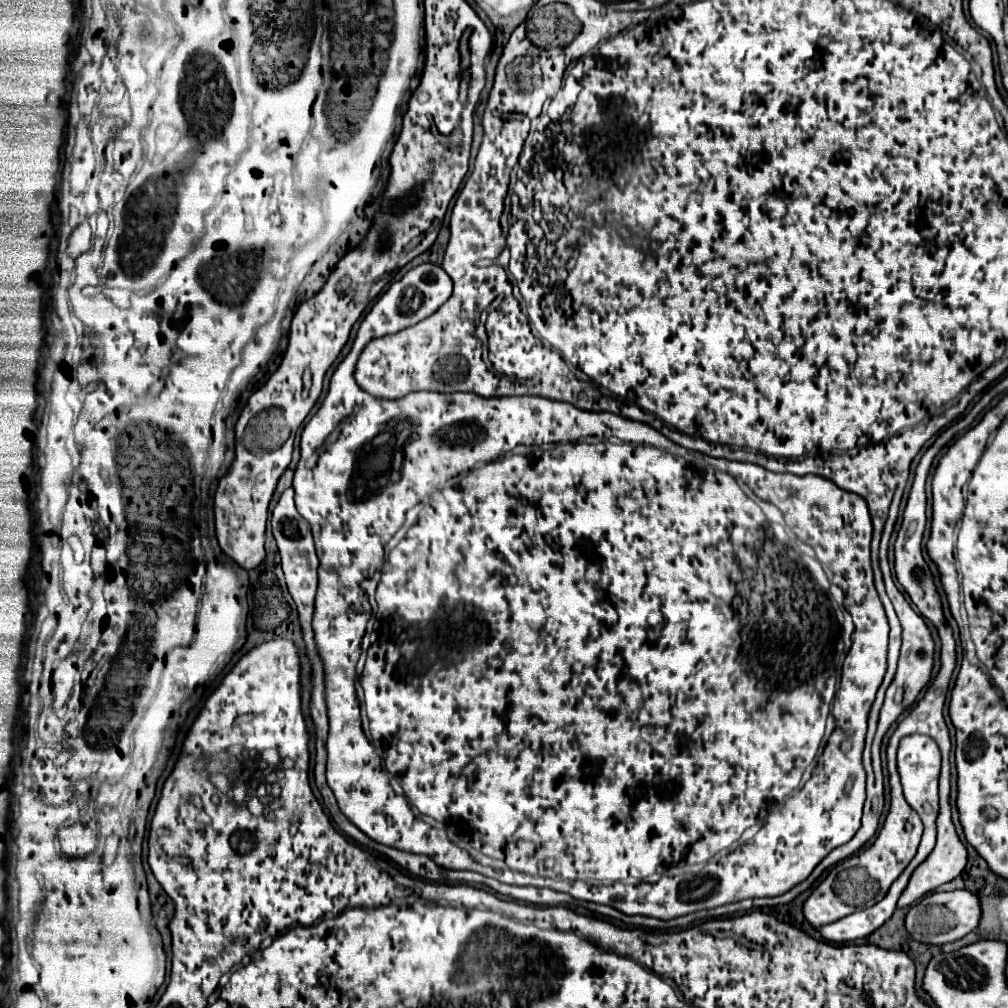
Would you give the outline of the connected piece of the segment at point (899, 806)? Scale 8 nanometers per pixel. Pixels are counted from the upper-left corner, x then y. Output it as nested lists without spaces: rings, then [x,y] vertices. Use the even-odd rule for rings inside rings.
[[[896,768],[896,774],[890,774],[890,790],[892,790],[890,812],[886,816],[882,830],[878,832],[878,838],[862,854],[848,858],[848,904],[856,906],[856,910],[870,908],[886,896],[892,882],[902,874],[902,870],[914,858],[920,836],[922,836],[922,822],[920,822],[918,814],[908,806],[908,802],[902,796],[902,784],[900,784],[900,776],[898,776],[898,768]],[[854,860],[858,860],[856,866],[860,866],[860,868],[854,868]]]

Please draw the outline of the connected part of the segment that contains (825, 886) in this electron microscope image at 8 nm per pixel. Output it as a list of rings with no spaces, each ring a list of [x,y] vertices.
[[[832,876],[822,880],[818,888],[810,894],[810,898],[804,902],[804,916],[812,926],[826,926],[848,916],[848,904],[836,896],[832,884]]]

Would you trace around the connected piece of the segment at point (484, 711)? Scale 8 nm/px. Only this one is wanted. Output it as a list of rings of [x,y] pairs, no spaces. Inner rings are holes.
[[[420,264],[420,266],[416,266],[416,268],[412,268],[412,270],[408,270],[408,272],[406,272],[406,274],[404,274],[404,276],[402,276],[402,278],[400,278],[400,280],[398,280],[398,282],[394,282],[394,284],[392,284],[392,286],[390,286],[390,288],[388,288],[388,290],[386,290],[386,292],[384,292],[384,294],[382,294],[382,296],[380,296],[380,300],[378,300],[378,302],[376,302],[376,304],[374,304],[374,306],[372,306],[372,310],[370,310],[370,312],[368,312],[368,314],[366,314],[366,316],[364,316],[364,320],[362,320],[362,324],[360,324],[360,328],[358,328],[358,334],[356,334],[356,340],[354,340],[354,344],[352,344],[352,348],[350,348],[350,352],[348,352],[348,356],[346,356],[346,358],[344,358],[344,360],[342,360],[342,362],[340,362],[340,364],[338,364],[338,368],[336,368],[336,370],[334,370],[334,374],[332,374],[332,380],[330,380],[330,390],[328,390],[328,396],[326,396],[326,398],[324,398],[324,402],[322,402],[322,406],[320,406],[320,408],[318,408],[318,412],[316,412],[316,414],[314,414],[314,416],[312,416],[312,418],[310,418],[310,422],[308,422],[308,424],[306,424],[306,428],[304,428],[304,430],[302,430],[302,438],[300,438],[300,460],[298,460],[298,466],[296,466],[296,472],[294,472],[294,482],[292,482],[292,488],[294,488],[294,492],[296,492],[296,508],[298,508],[298,512],[300,512],[300,516],[302,516],[302,518],[306,518],[306,520],[308,520],[308,524],[310,524],[310,528],[312,528],[312,536],[314,536],[314,544],[316,544],[316,554],[318,554],[318,560],[320,560],[320,568],[318,568],[318,594],[316,594],[316,610],[314,610],[314,618],[312,618],[312,628],[314,628],[314,636],[316,636],[316,646],[318,646],[318,652],[320,652],[320,658],[322,658],[322,664],[324,664],[324,684],[326,684],[326,686],[324,686],[324,690],[326,690],[326,692],[324,692],[324,694],[326,694],[326,708],[328,708],[328,740],[326,740],[326,752],[328,752],[328,760],[326,760],[326,780],[328,780],[328,786],[330,786],[330,788],[332,788],[332,792],[334,792],[334,796],[336,796],[336,802],[338,802],[338,808],[340,808],[340,812],[342,812],[342,814],[344,814],[344,816],[348,816],[348,820],[350,820],[350,822],[352,822],[352,824],[356,824],[356,826],[358,826],[358,828],[360,828],[360,830],[362,830],[362,832],[364,832],[364,834],[368,834],[368,836],[370,836],[370,838],[372,838],[372,840],[376,840],[376,842],[380,842],[380,844],[386,844],[386,846],[392,846],[392,848],[396,848],[396,850],[404,850],[404,852],[414,852],[414,854],[426,854],[426,856],[430,856],[430,858],[432,858],[432,860],[434,860],[434,862],[436,862],[436,864],[438,864],[438,866],[442,866],[442,868],[448,868],[448,870],[472,870],[472,872],[478,872],[478,874],[484,874],[484,876],[490,876],[490,878],[496,878],[496,880],[500,880],[500,882],[506,882],[506,884],[516,884],[516,886],[536,886],[536,888],[550,888],[550,890],[556,890],[556,892],[564,892],[564,894],[570,894],[570,896],[572,896],[572,898],[578,898],[578,900],[586,900],[586,902],[596,902],[596,904],[606,904],[606,906],[612,906],[612,908],[616,908],[616,910],[620,910],[620,912],[624,912],[624,914],[642,914],[642,916],[652,916],[652,918],[660,918],[660,920],[672,920],[672,918],[678,918],[678,916],[686,916],[686,914],[692,914],[692,912],[698,912],[698,910],[708,910],[708,908],[716,908],[716,906],[724,906],[724,904],[732,904],[732,902],[738,902],[738,900],[744,900],[744,898],[762,898],[762,896],[780,896],[780,894],[784,894],[784,892],[788,892],[788,890],[792,890],[792,888],[794,888],[794,886],[796,886],[796,884],[800,884],[800,882],[802,882],[802,880],[804,880],[804,878],[808,878],[808,876],[810,876],[810,874],[812,874],[812,870],[814,870],[814,868],[816,868],[816,866],[818,866],[818,864],[820,864],[820,862],[822,862],[822,858],[826,858],[826,856],[828,856],[828,854],[830,854],[830,852],[832,852],[832,850],[834,850],[834,848],[836,848],[836,846],[842,846],[842,844],[846,844],[846,842],[848,842],[848,840],[850,840],[850,838],[852,838],[852,836],[854,836],[854,834],[856,834],[856,830],[858,830],[858,828],[860,828],[860,818],[862,818],[862,806],[864,806],[864,800],[866,800],[866,772],[864,772],[864,766],[862,766],[862,750],[864,750],[864,738],[866,738],[866,728],[868,728],[868,712],[870,712],[870,708],[872,708],[872,702],[874,702],[874,696],[876,696],[876,690],[878,690],[878,688],[880,688],[880,684],[882,684],[882,678],[884,678],[884,674],[886,674],[886,652],[888,652],[888,620],[886,620],[886,614],[884,614],[884,608],[882,608],[882,602],[880,602],[880,598],[878,598],[878,594],[876,594],[876,588],[874,588],[874,580],[872,580],[872,565],[871,565],[871,554],[870,554],[870,544],[871,544],[871,540],[872,540],[872,522],[870,522],[870,514],[868,514],[868,506],[866,506],[866,500],[864,500],[864,498],[862,498],[862,496],[858,496],[858,494],[854,494],[854,492],[846,492],[846,490],[842,490],[842,488],[838,488],[838,486],[836,486],[836,484],[834,484],[834,482],[830,482],[830,480],[828,480],[828,478],[822,478],[822,476],[794,476],[794,474],[774,474],[774,472],[768,472],[768,470],[764,470],[764,468],[762,468],[762,466],[756,466],[756,464],[744,464],[744,462],[730,462],[730,460],[724,460],[724,458],[710,458],[710,456],[704,456],[704,454],[698,454],[698,452],[688,452],[688,450],[684,450],[684,448],[680,448],[680,446],[676,446],[676,444],[674,444],[674,442],[670,442],[670,440],[668,440],[668,438],[666,438],[666,436],[664,436],[664,434],[660,434],[660,432],[658,432],[658,430],[652,430],[652,426],[648,426],[648,424],[644,424],[644,422],[636,422],[636,420],[630,420],[630,418],[624,418],[624,416],[618,416],[618,414],[612,414],[612,412],[586,412],[586,410],[578,410],[578,408],[574,408],[574,406],[572,406],[572,404],[568,404],[568,402],[556,402],[556,400],[548,400],[548,398],[542,398],[542,396],[508,396],[508,398],[482,398],[482,396],[478,396],[478,394],[466,394],[466,392],[456,392],[456,394],[436,394],[436,392],[412,392],[412,394],[408,394],[408,396],[404,396],[404,398],[400,398],[400,400],[378,400],[378,398],[372,398],[372,396],[368,396],[368,394],[366,394],[366,392],[362,392],[362,390],[360,390],[360,388],[358,388],[358,384],[356,384],[356,382],[354,382],[354,376],[352,376],[352,374],[354,374],[354,366],[356,366],[356,360],[358,360],[358,356],[360,356],[360,352],[362,352],[362,348],[364,348],[364,346],[366,346],[366,344],[368,344],[368,342],[370,342],[370,340],[372,340],[372,338],[378,338],[378,336],[386,336],[386,334],[394,334],[394,332],[400,332],[400,330],[404,330],[404,328],[408,328],[408,326],[414,326],[414,324],[416,324],[416,322],[420,322],[420,320],[424,320],[424,318],[426,318],[426,316],[430,316],[430,314],[432,314],[432,312],[436,312],[436,310],[438,310],[438,308],[440,308],[440,306],[442,306],[442,304],[444,304],[444,302],[446,302],[446,300],[448,300],[448,298],[450,298],[450,294],[452,294],[452,280],[450,280],[450,276],[448,276],[448,274],[446,274],[446,272],[444,272],[444,270],[442,270],[442,268],[440,268],[440,266],[436,266],[436,264]],[[402,424],[414,424],[414,438],[410,438],[410,440],[406,440],[406,444],[404,444],[404,450],[402,450]],[[770,523],[782,523],[782,524],[783,524],[783,523],[784,523],[784,528],[785,528],[785,530],[784,530],[784,540],[780,540],[780,538],[778,538],[778,534],[774,534],[774,528],[772,528],[772,526],[770,526]],[[478,530],[480,530],[480,532],[482,532],[482,536],[486,536],[486,538],[480,538],[480,540],[478,540],[478,542],[476,542],[476,544],[470,544],[470,542],[468,542],[468,540],[466,540],[466,536],[468,536],[468,532],[478,532]],[[772,572],[782,572],[782,574],[778,574],[778,576],[776,576],[776,578],[772,578]],[[436,574],[446,574],[446,586],[442,586],[442,588],[436,588],[436,586],[424,586],[424,584],[426,584],[426,578],[428,578],[428,576],[432,576],[432,584],[436,584],[436,580],[438,580],[438,578],[436,578]],[[738,586],[740,586],[740,620],[738,620],[738,610],[736,610],[736,594],[738,594]],[[832,600],[835,600],[835,601],[836,601],[836,602],[837,602],[837,603],[838,603],[838,604],[840,604],[840,606],[841,606],[841,607],[844,607],[844,608],[846,608],[846,610],[848,610],[848,612],[850,612],[850,616],[852,616],[852,622],[854,622],[854,634],[852,634],[852,648],[850,648],[850,650],[848,650],[848,654],[846,654],[846,660],[844,660],[844,666],[842,666],[842,678],[840,678],[840,688],[838,688],[838,692],[836,692],[836,682],[838,682],[838,678],[836,678],[836,676],[838,676],[838,674],[836,674],[836,664],[834,664],[834,654],[836,654],[836,646],[838,646],[838,640],[840,640],[840,624],[838,624],[838,620],[836,620],[836,614],[834,614],[834,602],[832,602]],[[377,604],[378,604],[378,612],[376,612],[376,622],[374,622],[374,630],[372,630],[372,634],[370,634],[370,642],[372,642],[372,646],[370,646],[370,648],[368,648],[368,658],[366,658],[366,664],[364,664],[364,672],[362,672],[362,676],[360,676],[360,684],[362,684],[362,688],[364,688],[364,698],[366,698],[366,716],[368,716],[368,720],[370,720],[370,734],[372,734],[372,738],[374,738],[374,740],[376,740],[376,742],[380,742],[380,746],[382,746],[382,758],[384,758],[384,764],[386,764],[386,770],[388,770],[388,772],[390,772],[390,774],[394,774],[394,776],[396,776],[396,780],[398,780],[398,782],[400,782],[400,786],[402,786],[402,788],[404,788],[404,796],[406,796],[406,798],[408,798],[408,800],[410,800],[410,802],[406,802],[406,798],[396,798],[396,792],[394,792],[394,790],[392,790],[392,786],[390,786],[390,782],[388,782],[388,776],[386,776],[386,774],[384,774],[384,770],[382,770],[382,760],[380,760],[380,756],[378,756],[378,754],[376,754],[376,750],[374,750],[374,746],[372,746],[372,744],[370,744],[370,742],[368,742],[368,738],[366,738],[366,734],[364,734],[364,730],[362,730],[362,720],[360,720],[360,708],[358,708],[358,700],[356,700],[356,688],[354,688],[354,686],[356,686],[356,662],[358,662],[358,656],[360,656],[360,642],[362,642],[362,636],[364,636],[364,632],[366,632],[366,624],[368,624],[368,620],[370,620],[370,616],[372,616],[372,612],[373,612],[373,614],[374,614],[374,613],[375,613],[375,611],[376,611],[376,609],[377,609]],[[418,610],[420,610],[420,612],[422,612],[422,610],[424,610],[424,616],[422,616],[422,618],[428,618],[428,620],[414,620],[414,618],[416,618],[416,614],[420,614],[420,612],[418,612]],[[834,692],[836,692],[836,700],[834,700],[834,706],[832,706],[832,714],[834,714],[834,722],[836,722],[836,730],[834,730],[834,732],[832,732],[832,734],[830,734],[830,738],[828,738],[828,744],[826,744],[826,748],[824,748],[824,752],[822,752],[822,756],[820,756],[820,758],[819,758],[819,756],[816,756],[816,752],[818,752],[818,750],[819,750],[819,747],[820,747],[820,746],[821,746],[821,741],[822,741],[822,738],[823,738],[823,736],[824,736],[824,726],[826,726],[826,718],[828,718],[828,712],[830,712],[830,704],[832,704],[832,696],[834,696]],[[764,785],[772,785],[772,787],[771,787],[771,788],[770,788],[770,793],[769,793],[769,794],[768,794],[768,792],[764,792]],[[652,874],[658,874],[658,876],[660,876],[660,880],[656,880],[656,882],[648,882],[648,876],[652,876]]]

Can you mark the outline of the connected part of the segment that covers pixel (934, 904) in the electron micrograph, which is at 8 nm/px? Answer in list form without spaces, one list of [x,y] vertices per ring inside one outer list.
[[[954,890],[954,892],[934,892],[914,904],[906,916],[906,930],[910,936],[924,944],[948,944],[964,938],[968,932],[976,930],[982,918],[980,900],[970,890]]]

